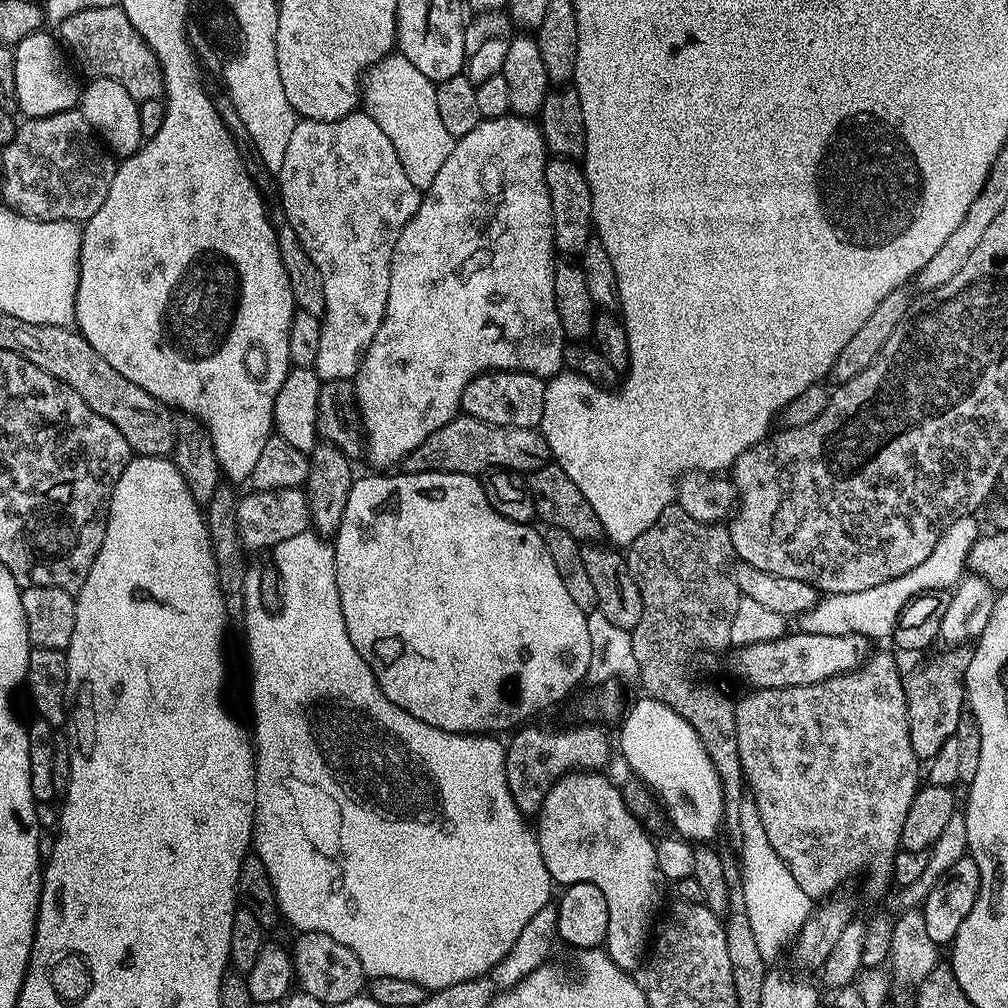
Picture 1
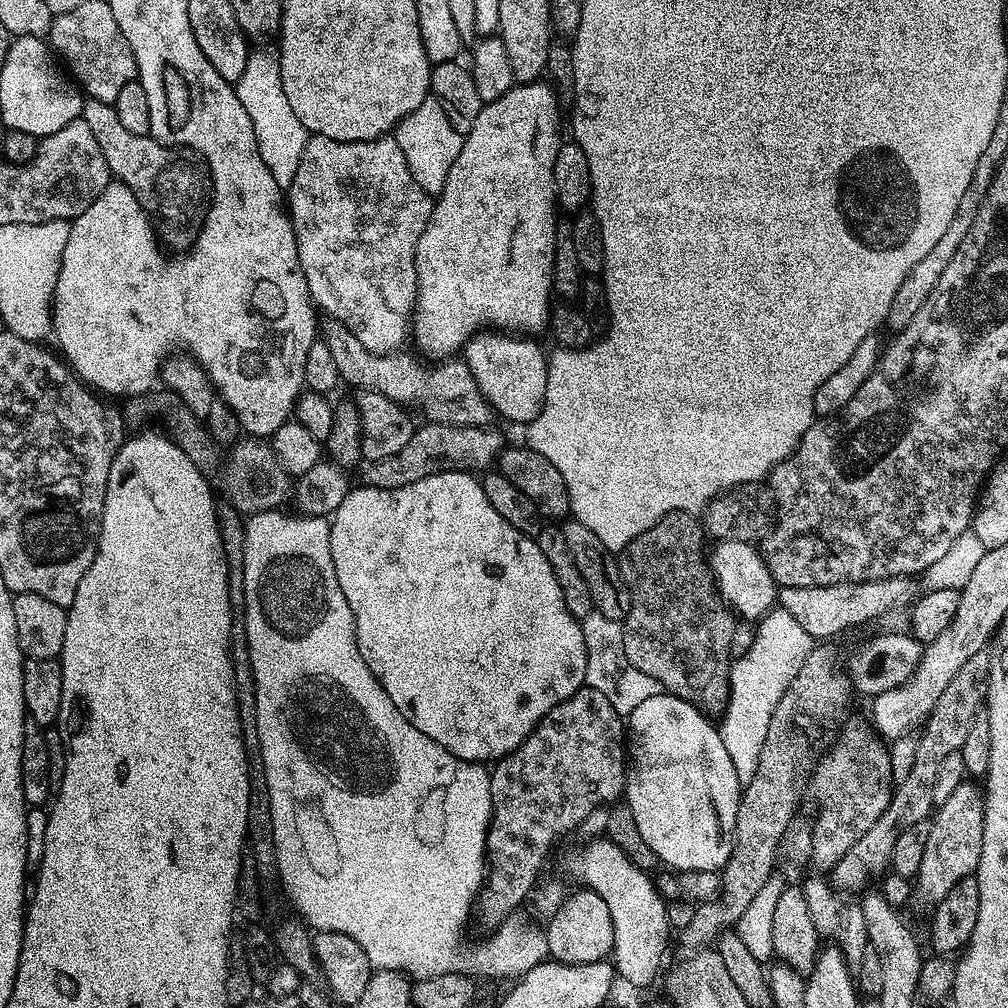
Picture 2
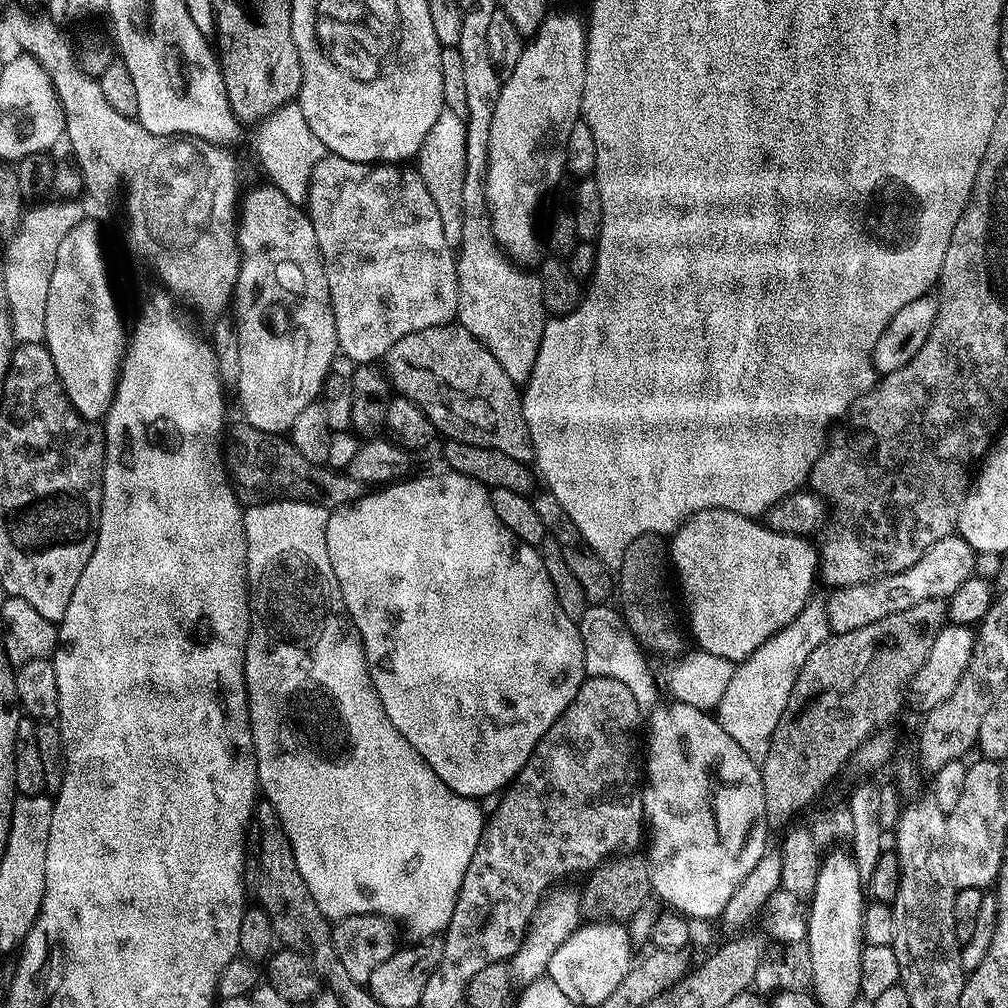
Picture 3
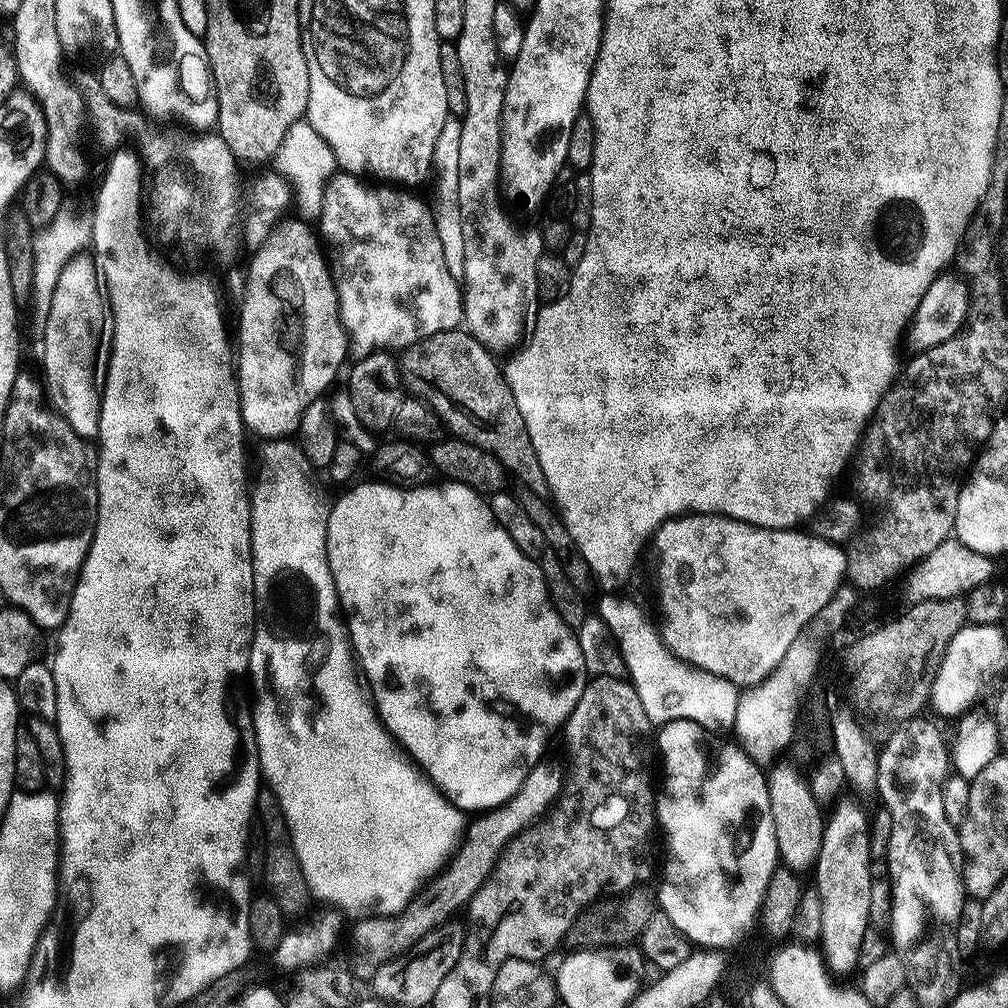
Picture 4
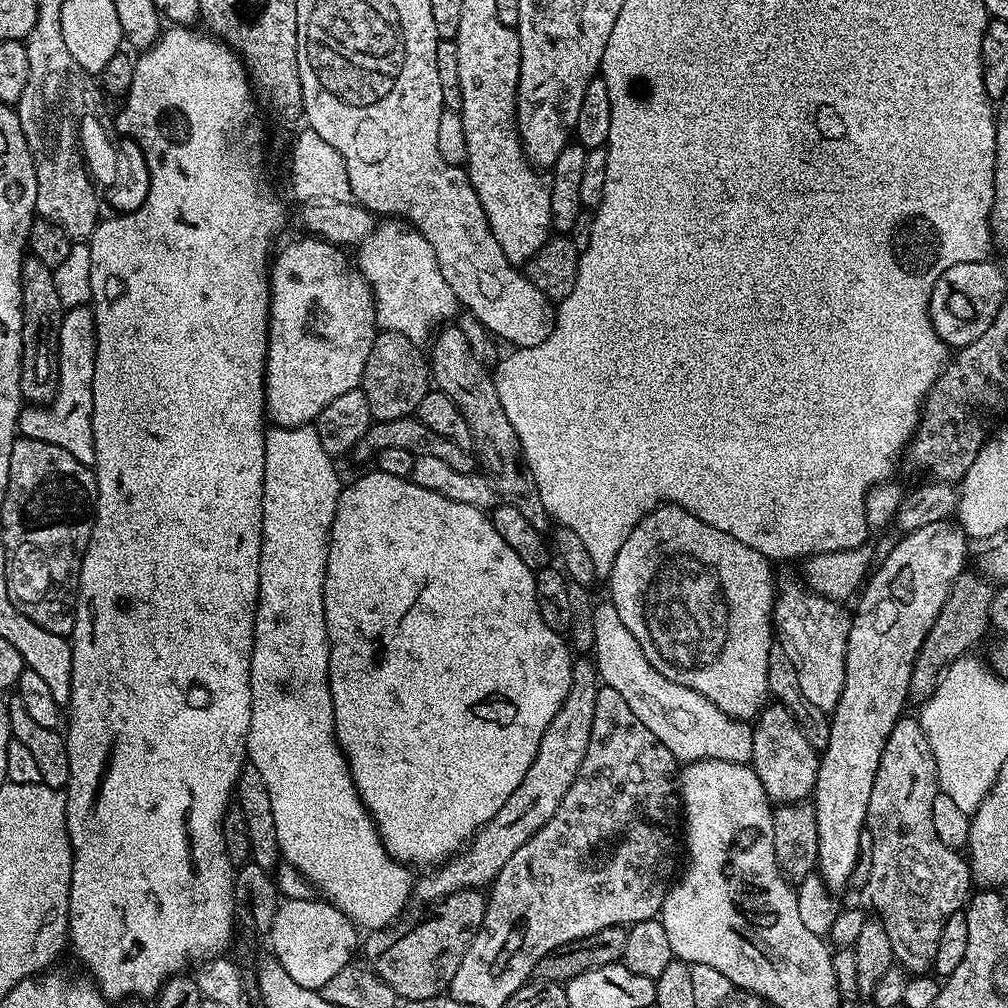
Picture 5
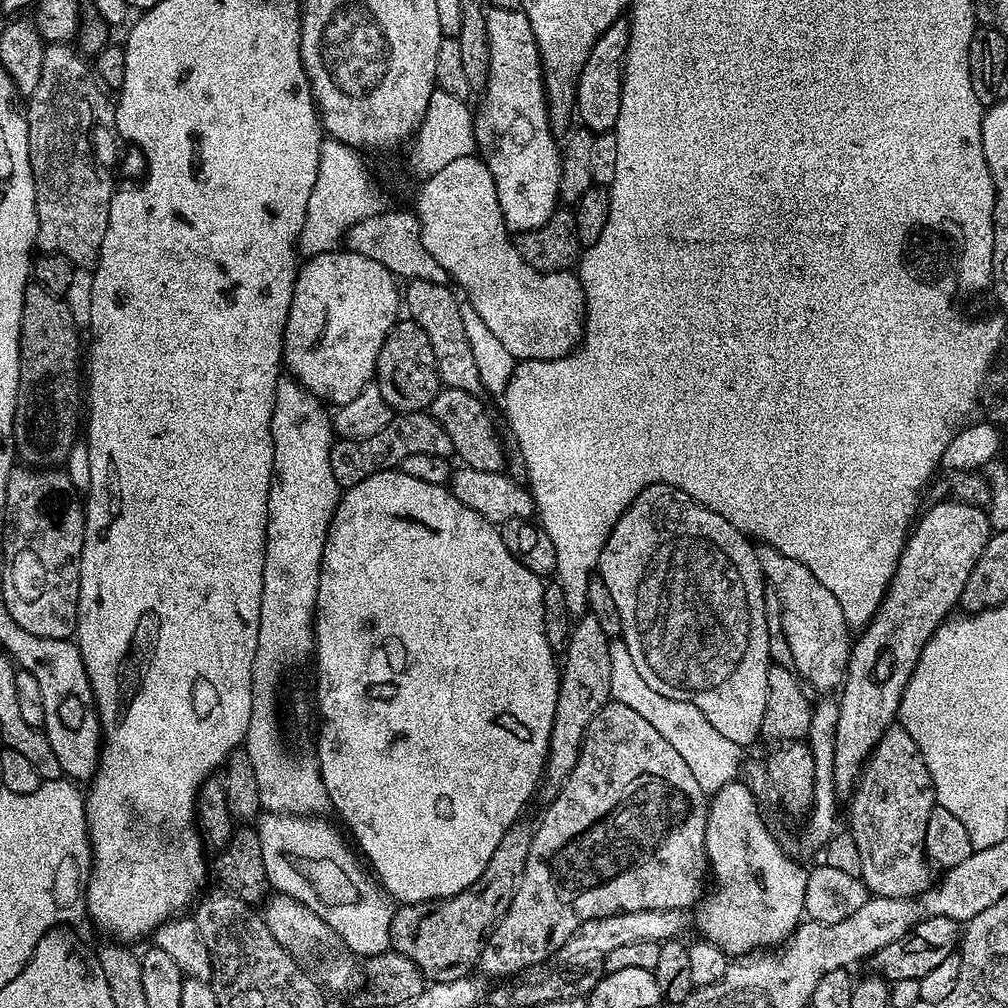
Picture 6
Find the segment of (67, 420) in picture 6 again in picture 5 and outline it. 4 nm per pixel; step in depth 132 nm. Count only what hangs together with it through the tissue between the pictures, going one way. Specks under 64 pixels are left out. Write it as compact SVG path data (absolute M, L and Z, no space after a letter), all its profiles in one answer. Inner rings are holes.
M25 255L20 267L20 289L22 290L22 354L20 355L20 394L25 401L40 406L51 401L56 393L58 382L58 330L64 317L66 304L60 301L60 292L56 289L53 269L45 266L37 256Z

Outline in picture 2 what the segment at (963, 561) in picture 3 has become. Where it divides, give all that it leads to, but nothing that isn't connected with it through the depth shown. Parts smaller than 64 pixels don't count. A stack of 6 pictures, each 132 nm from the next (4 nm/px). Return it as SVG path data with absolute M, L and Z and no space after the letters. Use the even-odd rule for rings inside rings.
M911 576L871 580L870 582L842 582L834 586L798 586L780 588L779 607L785 608L798 620L803 630L817 641L824 642L836 638L839 632L852 628L855 624L868 624L895 608L907 609L918 595L917 581Z

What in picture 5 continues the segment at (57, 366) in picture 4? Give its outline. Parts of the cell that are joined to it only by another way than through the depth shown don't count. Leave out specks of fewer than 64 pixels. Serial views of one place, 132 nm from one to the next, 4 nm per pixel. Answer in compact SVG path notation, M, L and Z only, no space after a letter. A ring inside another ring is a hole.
M69 307L58 330L58 382L47 406L20 409L18 432L32 440L51 440L62 450L74 453L87 463L90 452L90 418L94 414L94 362L96 361L96 317L91 307ZM49 407L49 408L48 408Z

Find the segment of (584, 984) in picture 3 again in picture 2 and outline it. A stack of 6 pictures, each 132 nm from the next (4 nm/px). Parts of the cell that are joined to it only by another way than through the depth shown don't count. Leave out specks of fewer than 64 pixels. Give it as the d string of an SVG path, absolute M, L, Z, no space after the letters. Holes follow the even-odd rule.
M576 890L573 894L565 895L564 901L555 913L550 916L548 926L546 925L546 933L549 940L549 957L553 961L566 964L580 963L598 963L607 961L612 954L614 946L614 922L610 922L610 906L606 906L606 902L602 902L602 898L598 898L598 894L587 890Z

